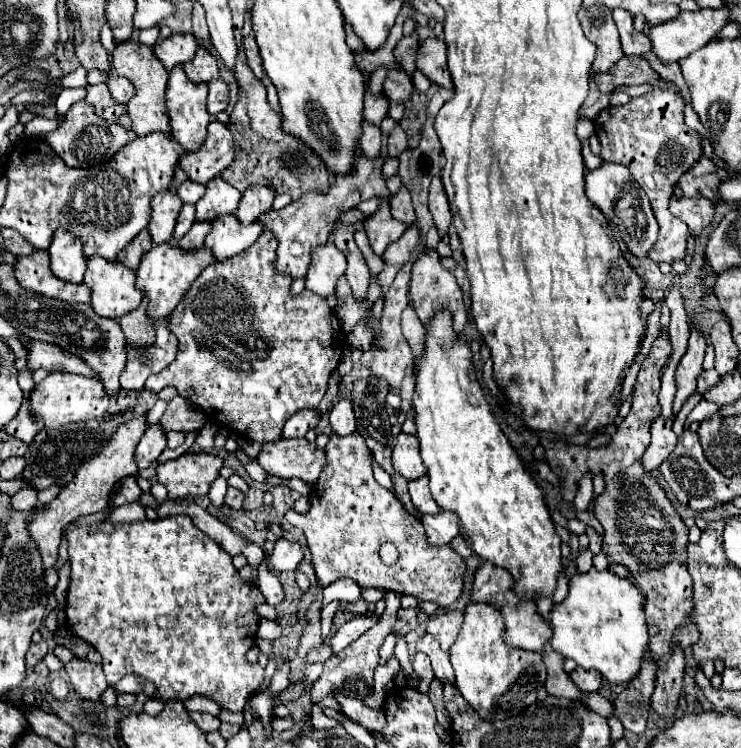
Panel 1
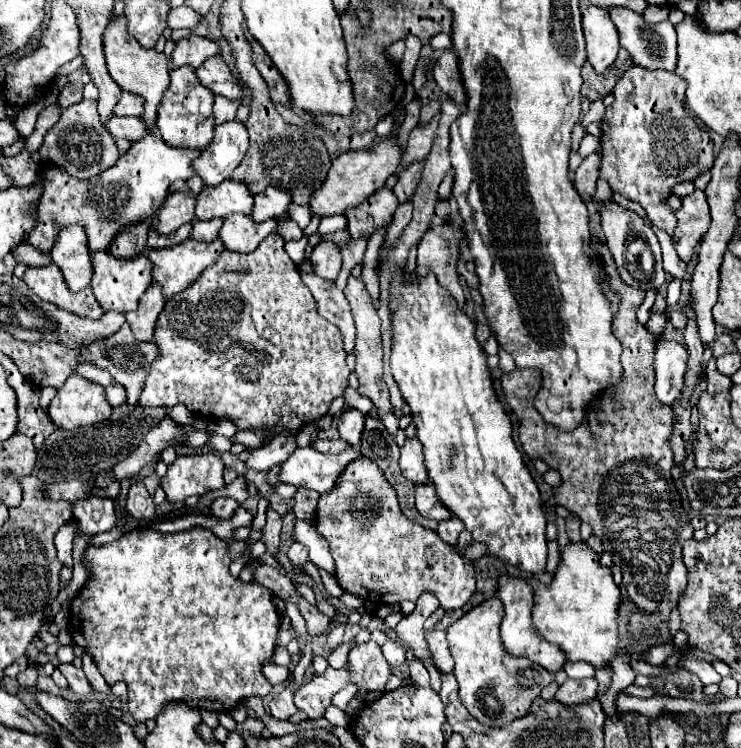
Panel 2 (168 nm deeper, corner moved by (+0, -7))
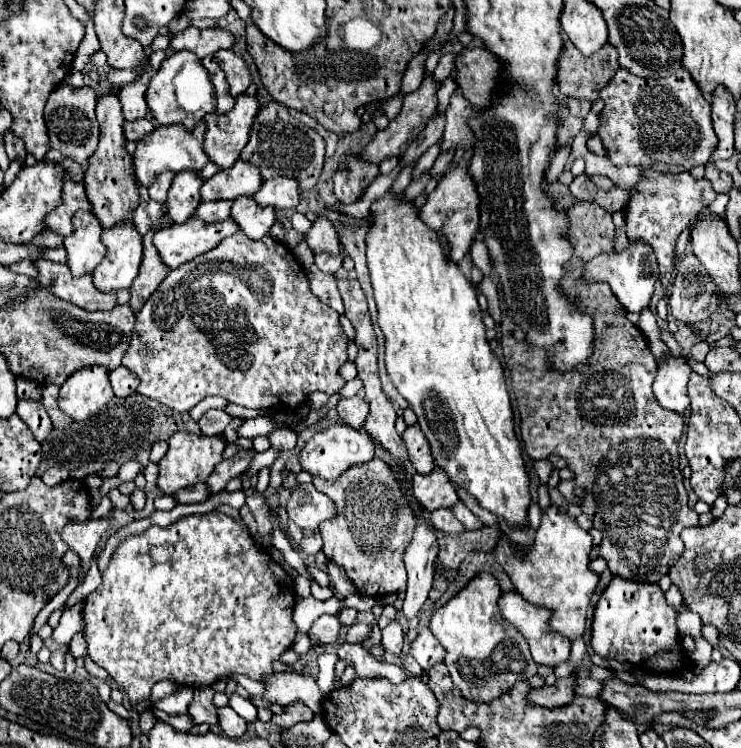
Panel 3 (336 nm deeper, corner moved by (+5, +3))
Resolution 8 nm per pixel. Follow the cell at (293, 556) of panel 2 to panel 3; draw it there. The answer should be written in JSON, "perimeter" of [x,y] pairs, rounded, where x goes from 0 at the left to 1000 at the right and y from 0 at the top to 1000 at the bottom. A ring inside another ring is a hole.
{"perimeter":[[[426,711],[424,717],[413,717],[413,719],[408,722],[405,733],[408,733],[413,741],[418,741],[418,743],[429,741],[429,738],[435,735],[435,719],[432,719],[432,714]]]}

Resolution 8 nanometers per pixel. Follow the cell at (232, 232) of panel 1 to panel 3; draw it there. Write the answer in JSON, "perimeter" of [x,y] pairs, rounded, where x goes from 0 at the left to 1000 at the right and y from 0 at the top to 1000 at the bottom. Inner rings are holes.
{"perimeter":[[[324,262],[316,267],[313,275],[313,289],[316,297],[321,297],[324,307],[335,313],[335,318],[356,318],[367,299],[372,297],[372,283],[367,275],[354,278],[340,262]]]}

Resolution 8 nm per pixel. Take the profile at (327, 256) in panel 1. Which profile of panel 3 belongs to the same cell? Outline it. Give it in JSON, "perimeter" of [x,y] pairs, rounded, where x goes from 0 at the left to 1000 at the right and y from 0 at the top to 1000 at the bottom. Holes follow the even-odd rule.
{"perimeter":[[[440,289],[426,291],[418,310],[413,313],[413,324],[424,340],[432,340],[432,337],[459,340],[462,337],[462,326],[459,326],[453,302]]]}

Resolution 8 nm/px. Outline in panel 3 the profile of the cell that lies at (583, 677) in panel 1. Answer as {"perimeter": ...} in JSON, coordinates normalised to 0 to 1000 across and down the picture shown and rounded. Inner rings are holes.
{"perimeter":[[[756,906],[748,917],[734,917],[726,922],[715,922],[710,939],[715,944],[734,944],[734,947],[753,947],[764,944],[775,936],[772,906]]]}

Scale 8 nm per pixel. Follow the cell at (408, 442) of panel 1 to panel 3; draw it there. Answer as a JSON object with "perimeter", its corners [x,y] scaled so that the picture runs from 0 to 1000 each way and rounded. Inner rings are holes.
{"perimeter":[[[564,567],[551,570],[548,578],[543,580],[543,586],[548,591],[559,628],[564,634],[580,634],[588,623],[586,623],[586,612],[583,612],[583,604],[580,604],[580,594],[572,586],[572,578],[567,575],[567,570]]]}

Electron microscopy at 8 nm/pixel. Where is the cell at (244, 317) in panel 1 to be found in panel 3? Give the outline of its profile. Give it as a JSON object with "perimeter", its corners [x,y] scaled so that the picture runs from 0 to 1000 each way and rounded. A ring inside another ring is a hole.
{"perimeter":[[[324,310],[324,313],[316,313],[313,318],[305,318],[302,324],[297,324],[297,329],[291,329],[281,340],[270,340],[267,345],[251,350],[248,356],[227,364],[221,377],[184,417],[184,433],[175,447],[175,463],[165,479],[165,489],[178,495],[181,500],[186,500],[186,505],[189,505],[186,527],[208,532],[238,551],[254,551],[278,529],[302,529],[305,535],[310,535],[321,543],[329,543],[329,545],[367,545],[367,548],[383,551],[383,548],[399,548],[402,543],[408,543],[416,535],[416,529],[426,521],[440,524],[440,527],[453,527],[464,516],[464,508],[456,503],[456,495],[470,481],[467,468],[470,468],[470,452],[459,441],[456,420],[421,393],[416,369],[408,361],[405,350],[397,345],[397,340],[389,337],[381,324],[367,321],[364,316],[356,316],[351,321],[337,321],[329,310]]]}

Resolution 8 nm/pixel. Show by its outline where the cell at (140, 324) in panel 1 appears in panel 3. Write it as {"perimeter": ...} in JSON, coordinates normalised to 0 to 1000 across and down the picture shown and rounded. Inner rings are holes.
{"perimeter":[[[205,302],[202,310],[194,313],[194,342],[192,342],[192,353],[189,353],[189,364],[184,369],[184,374],[178,377],[175,385],[175,409],[178,414],[189,414],[189,409],[194,406],[194,401],[200,401],[200,396],[219,380],[219,374],[224,372],[224,366],[229,364],[227,356],[221,356],[221,350],[216,348],[216,340],[211,334],[211,329],[205,326],[205,316],[216,307],[216,302]]]}

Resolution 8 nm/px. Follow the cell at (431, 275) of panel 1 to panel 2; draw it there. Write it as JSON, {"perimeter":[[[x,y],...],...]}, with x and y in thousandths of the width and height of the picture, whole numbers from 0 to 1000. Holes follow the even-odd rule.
{"perimeter":[[[598,299],[574,310],[563,334],[563,369],[574,372],[579,364],[584,364],[590,369],[590,377],[617,401],[619,414],[625,414],[628,396],[619,380],[619,366],[614,361],[619,332],[611,305],[611,299]]]}

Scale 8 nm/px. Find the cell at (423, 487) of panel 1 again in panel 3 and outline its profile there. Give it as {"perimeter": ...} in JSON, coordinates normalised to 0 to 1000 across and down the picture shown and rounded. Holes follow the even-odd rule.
{"perimeter":[[[586,628],[583,634],[559,634],[556,636],[556,650],[559,650],[559,663],[575,682],[588,682],[588,679],[610,679],[618,671],[618,660],[613,647],[605,642],[602,631]]]}

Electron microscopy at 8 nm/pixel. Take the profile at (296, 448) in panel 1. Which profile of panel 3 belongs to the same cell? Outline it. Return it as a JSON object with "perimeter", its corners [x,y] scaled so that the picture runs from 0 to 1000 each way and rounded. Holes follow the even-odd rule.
{"perimeter":[[[451,567],[443,575],[429,578],[421,588],[413,591],[413,596],[405,604],[405,620],[413,631],[421,636],[432,636],[440,642],[453,642],[459,639],[472,623],[478,620],[491,620],[505,612],[505,591],[491,580],[491,575],[478,575],[467,567]]]}

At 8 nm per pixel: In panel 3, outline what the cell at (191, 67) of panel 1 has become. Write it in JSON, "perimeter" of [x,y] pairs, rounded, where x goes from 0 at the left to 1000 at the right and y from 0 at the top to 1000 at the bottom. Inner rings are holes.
{"perimeter":[[[294,67],[289,72],[289,78],[297,83],[302,99],[305,99],[305,107],[310,112],[310,126],[318,131],[324,128],[327,123],[332,123],[332,118],[337,115],[337,94],[332,88],[332,83],[327,80],[327,75],[316,72],[313,67]]]}

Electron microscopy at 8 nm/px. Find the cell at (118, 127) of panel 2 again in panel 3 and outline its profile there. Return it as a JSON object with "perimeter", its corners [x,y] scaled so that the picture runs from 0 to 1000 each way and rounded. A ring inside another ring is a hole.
{"perimeter":[[[197,158],[189,160],[189,163],[167,163],[170,187],[178,187],[178,190],[189,190],[205,174],[208,174],[208,166],[202,160],[197,160]]]}

